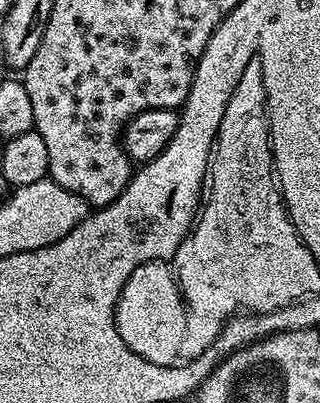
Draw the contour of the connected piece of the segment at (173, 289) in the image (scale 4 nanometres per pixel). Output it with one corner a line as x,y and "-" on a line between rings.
150,260
139,264
137,270
129,274
115,307
115,325
125,346
149,362
168,366
185,362
181,344
185,344
187,334
191,334
189,316
193,316
193,312
189,312
183,299
179,276
167,260

